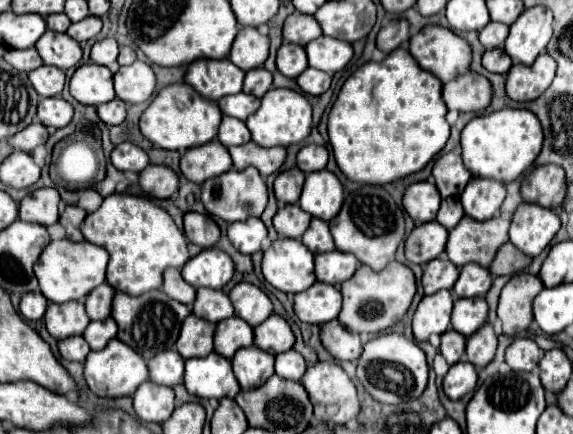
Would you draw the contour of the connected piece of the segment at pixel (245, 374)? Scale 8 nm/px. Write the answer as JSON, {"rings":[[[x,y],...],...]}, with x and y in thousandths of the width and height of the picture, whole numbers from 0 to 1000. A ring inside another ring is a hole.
{"rings":[[[447,797],[419,802],[419,811],[412,811],[405,825],[405,848],[419,880],[419,894],[443,899],[478,862],[478,820]]]}

